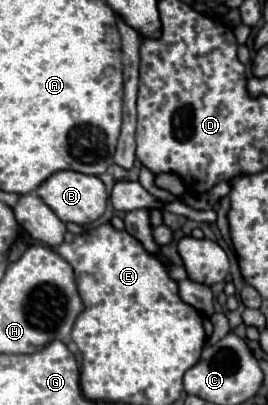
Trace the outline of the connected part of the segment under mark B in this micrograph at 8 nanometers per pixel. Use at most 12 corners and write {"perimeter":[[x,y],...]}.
{"perimeter":[[53,173],[35,193],[63,223],[105,213],[99,177]]}

